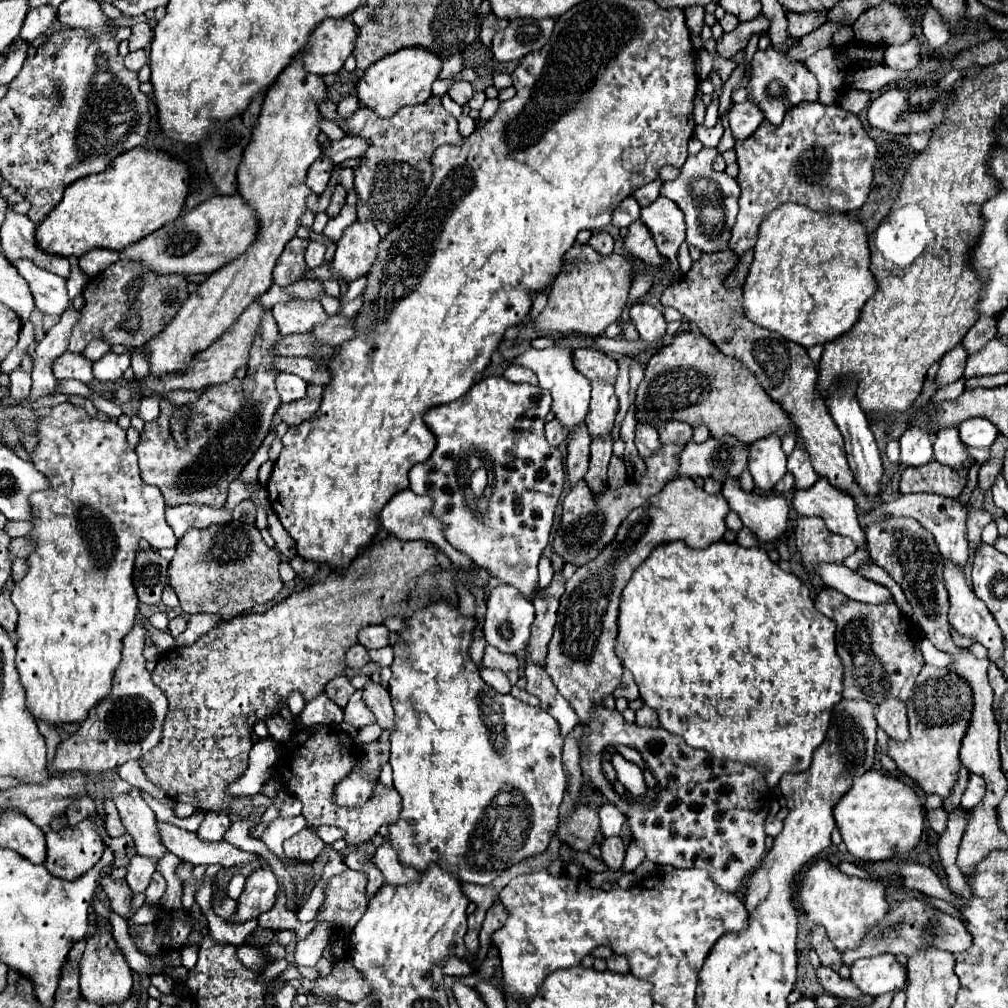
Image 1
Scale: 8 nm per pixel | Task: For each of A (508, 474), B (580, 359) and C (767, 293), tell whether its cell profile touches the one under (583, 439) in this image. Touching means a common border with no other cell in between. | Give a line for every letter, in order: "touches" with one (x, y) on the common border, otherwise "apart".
A: touches (565, 471)
B: touches (587, 430)
C: apart

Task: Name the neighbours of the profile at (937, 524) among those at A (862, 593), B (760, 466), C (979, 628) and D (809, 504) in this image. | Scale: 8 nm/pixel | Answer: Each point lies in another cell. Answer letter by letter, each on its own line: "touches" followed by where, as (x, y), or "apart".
A: apart
B: apart
C: touches (952, 560)
D: touches (858, 523)

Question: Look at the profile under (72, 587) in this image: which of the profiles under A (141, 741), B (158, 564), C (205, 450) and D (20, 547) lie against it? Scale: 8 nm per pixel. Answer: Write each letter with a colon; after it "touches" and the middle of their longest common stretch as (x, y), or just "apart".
A: touches (113, 674)
B: touches (132, 579)
C: touches (148, 483)
D: touches (34, 546)

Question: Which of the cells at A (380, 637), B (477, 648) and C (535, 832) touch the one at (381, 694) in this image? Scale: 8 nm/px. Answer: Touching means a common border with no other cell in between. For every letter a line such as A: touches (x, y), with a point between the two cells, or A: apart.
A: apart
B: apart
C: touches (392, 709)

